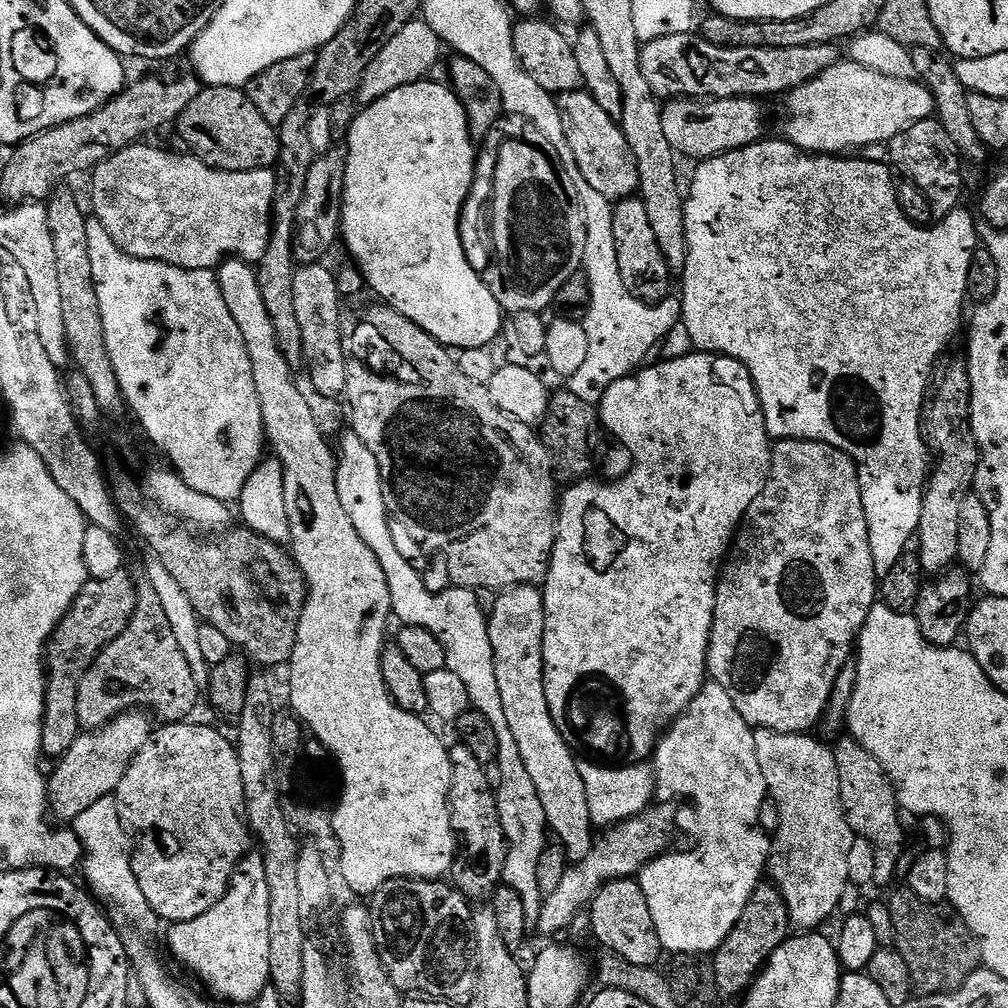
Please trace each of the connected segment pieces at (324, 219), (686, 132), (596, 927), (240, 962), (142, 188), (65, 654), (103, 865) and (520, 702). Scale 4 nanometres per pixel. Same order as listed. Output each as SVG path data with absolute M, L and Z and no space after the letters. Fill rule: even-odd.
M333 146L326 154L317 156L311 164L296 215L295 256L299 265L321 263L335 240L337 243L338 231L343 223L347 166L348 149L344 146Z
M735 96L729 100L702 100L699 98L673 98L663 105L662 131L666 134L670 146L681 157L689 156L692 162L709 160L712 156L721 156L724 152L733 152L765 139L764 112L752 98Z
M639 879L612 880L600 889L590 905L594 940L613 956L621 956L639 968L656 968L662 949L658 930L654 930L654 918L650 918L650 906L642 894Z
M249 854L241 860L232 875L228 892L206 914L181 924L172 924L168 948L213 992L232 1004L252 1004L269 987L270 974L270 886L266 884L263 855Z
M148 142L131 144L126 150L114 154L106 162L102 162L91 173L92 179L92 208L95 219L102 222L106 234L114 238L114 242L125 252L127 256L133 256L139 260L157 260L170 266L178 266L186 270L213 270L229 258L245 260L253 266L259 264L262 254L266 254L266 248L270 242L272 233L272 203L276 197L277 173L272 168L255 168L249 172L223 172L217 168L211 168L206 162L202 162L194 155L183 154L175 156L172 152L163 152L160 148L151 148Z
M121 570L101 580L89 579L46 645L48 689L44 699L42 730L45 757L66 755L70 746L74 746L76 739L82 735L78 722L78 686L101 650L122 635L126 626L130 626L130 618L134 618L137 581L131 580L126 572Z
M112 796L102 798L94 802L94 806L86 810L86 814L78 814L78 818L74 821L74 831L80 839L80 845L84 847L82 872L88 875L87 887L105 905L113 904L120 911L121 918L129 920L134 927L152 928L158 924L156 911L150 906L150 902L146 902L146 894L142 894L142 886L138 886L138 878L132 869L134 844L118 814L115 799Z
M517 586L501 591L497 595L494 610L487 613L487 617L490 646L494 650L494 670L498 674L498 690L502 694L502 710L506 710L506 722L510 722L510 731L514 734L514 743L518 745L518 750L522 754L522 763L530 773L534 790L538 790L542 810L546 810L551 835L564 848L569 861L572 864L578 864L586 858L586 854L590 854L594 843L594 835L592 836L594 825L590 818L590 802L586 802L586 782L582 782L580 773L581 761L562 738L558 726L554 726L550 706L546 706L544 659L542 658L544 593L536 586Z

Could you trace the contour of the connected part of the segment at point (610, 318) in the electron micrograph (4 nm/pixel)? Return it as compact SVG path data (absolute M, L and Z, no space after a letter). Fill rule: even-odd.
M581 175L575 177L576 189L580 195L580 201L584 207L584 213L588 221L586 222L586 254L584 255L583 273L588 279L591 288L591 302L585 312L582 325L588 337L587 357L576 374L568 379L568 390L582 402L590 402L592 405L599 405L606 390L614 382L631 375L637 371L648 359L648 354L667 337L675 326L683 319L683 301L675 296L660 301L657 304L646 304L640 299L634 298L630 290L626 289L626 284L622 279L622 272L618 267L618 250L614 246L614 207L613 201L602 198L594 186L586 182L586 178Z

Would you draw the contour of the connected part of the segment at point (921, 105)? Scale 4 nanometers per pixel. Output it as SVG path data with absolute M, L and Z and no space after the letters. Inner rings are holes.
M851 62L834 64L821 76L815 76L810 82L787 93L787 100L788 121L784 124L783 135L789 144L809 154L848 154L851 153L848 152L851 148L863 150L869 144L888 144L911 124L929 119L936 106L931 90L916 80L886 78L886 74L866 70L866 66L858 66Z

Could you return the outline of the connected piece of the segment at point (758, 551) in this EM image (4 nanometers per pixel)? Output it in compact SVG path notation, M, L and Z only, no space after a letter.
M777 440L774 444L772 454L772 468L768 471L768 480L764 483L762 494L758 494L758 498L754 498L754 502L750 506L750 510L744 515L744 523L737 531L734 537L734 543L720 569L720 578L716 581L716 605L714 606L714 622L712 623L712 633L710 634L710 643L708 644L708 676L718 686L722 686L722 690L726 690L726 694L730 694L730 702L734 702L734 710L738 710L738 714L742 714L742 718L746 718L746 722L752 729L765 728L772 730L778 734L808 734L813 731L812 727L816 723L825 719L828 711L828 704L832 700L832 691L834 690L834 682L838 682L838 674L850 663L854 656L854 645L857 643L860 635L860 629L864 627L866 618L870 614L872 607L878 602L878 577L874 570L874 554L870 554L870 534L866 526L866 510L862 506L862 490L860 489L860 476L856 473L856 463L848 457L842 450L838 450L829 444L823 444L817 440Z

